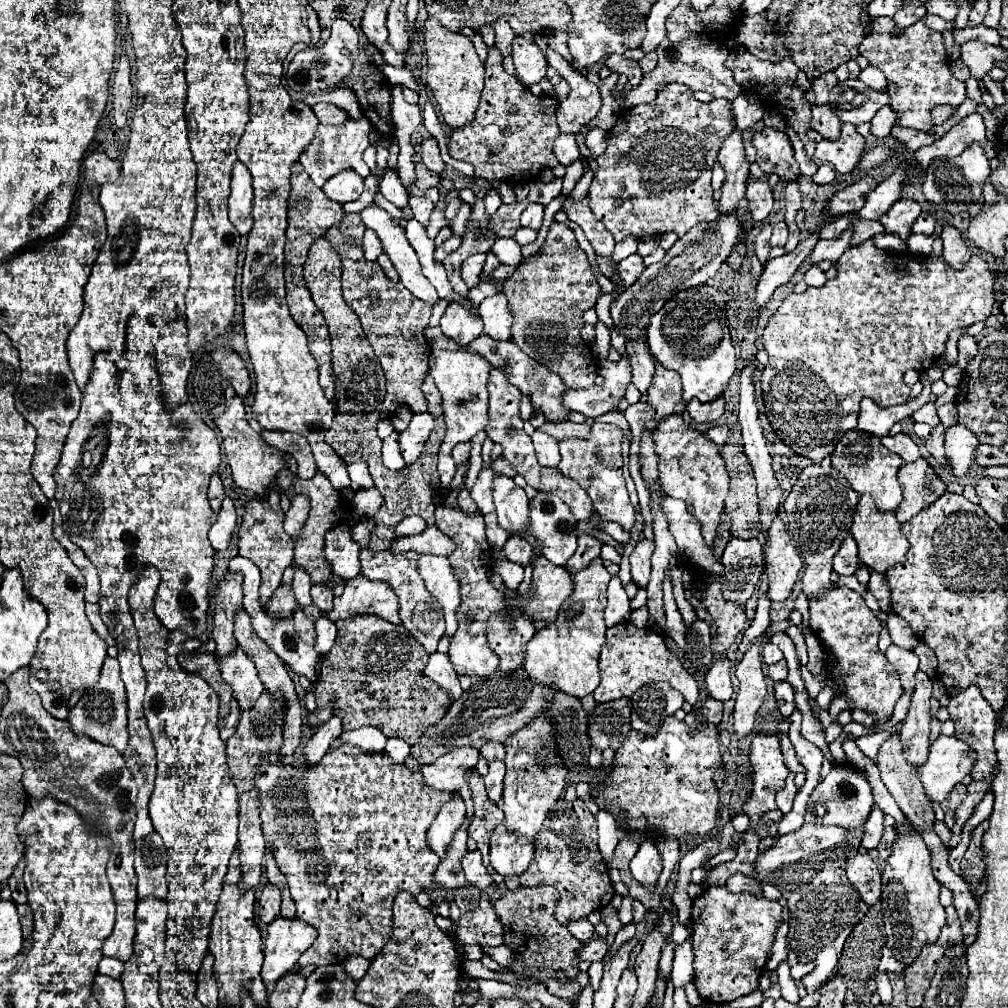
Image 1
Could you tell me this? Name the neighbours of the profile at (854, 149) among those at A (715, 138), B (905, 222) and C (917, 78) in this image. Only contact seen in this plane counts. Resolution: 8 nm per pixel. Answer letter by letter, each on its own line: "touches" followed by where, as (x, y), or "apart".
A: apart
B: apart
C: apart

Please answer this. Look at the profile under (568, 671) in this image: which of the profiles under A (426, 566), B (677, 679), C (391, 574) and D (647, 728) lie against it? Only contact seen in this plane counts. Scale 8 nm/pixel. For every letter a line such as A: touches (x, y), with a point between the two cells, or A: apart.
A: apart
B: touches (598, 660)
C: apart
D: apart

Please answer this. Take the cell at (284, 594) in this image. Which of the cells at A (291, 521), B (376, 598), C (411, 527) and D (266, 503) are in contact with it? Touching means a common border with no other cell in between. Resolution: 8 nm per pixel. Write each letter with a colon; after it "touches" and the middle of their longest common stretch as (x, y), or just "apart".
A: apart
B: apart
C: apart
D: touches (271, 595)

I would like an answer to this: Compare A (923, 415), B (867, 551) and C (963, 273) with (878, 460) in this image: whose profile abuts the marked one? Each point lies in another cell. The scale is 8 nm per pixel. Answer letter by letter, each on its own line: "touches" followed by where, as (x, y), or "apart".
A: apart
B: touches (876, 504)
C: touches (840, 439)

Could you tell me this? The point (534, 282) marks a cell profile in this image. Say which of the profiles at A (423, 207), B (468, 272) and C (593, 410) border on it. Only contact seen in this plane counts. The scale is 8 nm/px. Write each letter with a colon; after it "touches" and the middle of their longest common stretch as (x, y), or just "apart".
A: apart
B: apart
C: touches (580, 389)

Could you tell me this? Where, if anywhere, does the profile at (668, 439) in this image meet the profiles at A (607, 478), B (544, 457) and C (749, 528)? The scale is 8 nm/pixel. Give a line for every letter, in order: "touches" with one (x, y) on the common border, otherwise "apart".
A: apart
B: apart
C: touches (728, 475)

